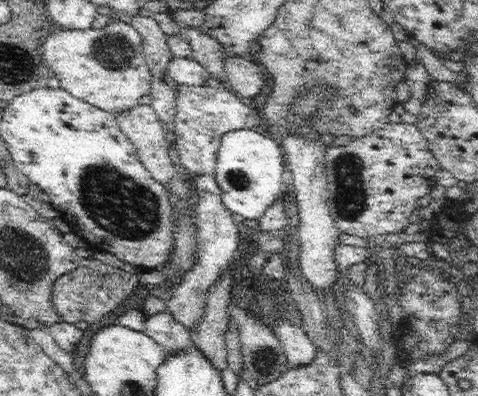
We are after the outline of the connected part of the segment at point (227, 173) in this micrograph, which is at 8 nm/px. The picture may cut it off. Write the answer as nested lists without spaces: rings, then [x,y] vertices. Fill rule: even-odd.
[[[241,128],[226,132],[221,138],[217,150],[217,162],[214,168],[215,184],[219,187],[219,196],[221,202],[231,212],[238,214],[243,218],[255,220],[262,217],[266,210],[275,204],[284,192],[283,163],[285,157],[277,136],[271,136],[270,133],[263,134],[257,128]]]

